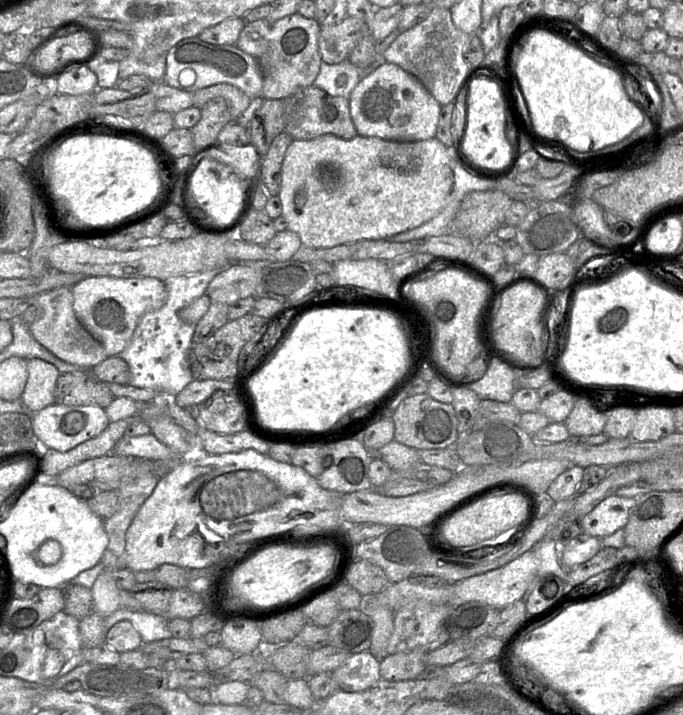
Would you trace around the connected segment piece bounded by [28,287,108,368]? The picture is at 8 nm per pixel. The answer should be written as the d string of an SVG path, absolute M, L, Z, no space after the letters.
M59 287L40 293L35 296L35 304L42 309L42 316L28 326L30 333L56 357L84 368L93 368L108 357L102 344L76 317L71 287Z

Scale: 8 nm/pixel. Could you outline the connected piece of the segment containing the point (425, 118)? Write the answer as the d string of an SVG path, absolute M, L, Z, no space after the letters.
M380 60L378 61L374 67L374 70L372 73L370 73L368 76L364 77L353 89L349 102L350 102L350 114L352 117L352 121L354 123L354 126L356 127L356 130L358 132L358 135L365 136L365 137L377 137L383 140L389 140L389 141L421 141L421 140L428 140L432 138L436 138L436 132L437 132L437 125L439 121L439 115L442 105L433 97L433 95L425 88L425 86L413 75L403 70L400 66Z

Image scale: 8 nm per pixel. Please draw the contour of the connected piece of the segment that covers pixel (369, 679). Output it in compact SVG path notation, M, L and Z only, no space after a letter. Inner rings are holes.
M369 651L351 654L346 661L332 671L341 690L360 692L377 684L380 679L380 659Z

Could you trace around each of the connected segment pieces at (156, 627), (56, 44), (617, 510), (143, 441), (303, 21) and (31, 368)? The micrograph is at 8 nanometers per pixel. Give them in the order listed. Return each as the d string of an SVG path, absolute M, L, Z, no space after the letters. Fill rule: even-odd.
M118 608L116 611L105 617L106 629L111 628L121 620L128 620L141 636L142 643L149 643L168 639L172 637L168 629L168 619L166 616L155 615L146 611L129 612Z
M74 32L41 48L31 63L31 70L36 74L57 74L69 64L86 57L91 50L90 36L85 32Z
M611 495L582 518L583 533L603 539L623 529L636 499Z
M152 433L141 436L123 436L115 445L114 454L125 457L139 457L150 460L165 460L178 455L160 442Z
M298 12L275 22L260 19L246 23L236 45L260 64L263 75L261 96L264 99L284 99L301 88L313 86L322 62L320 30L320 21L305 18Z
M38 358L27 359L27 371L21 400L32 413L36 413L55 403L54 391L60 372L54 365Z

